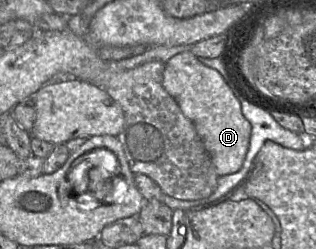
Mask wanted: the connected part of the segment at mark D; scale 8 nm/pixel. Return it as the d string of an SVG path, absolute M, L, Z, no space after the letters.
M185 51L165 63L163 87L193 123L216 173L221 176L239 171L249 149L252 127L242 113L239 99L222 75L204 65L190 51Z

